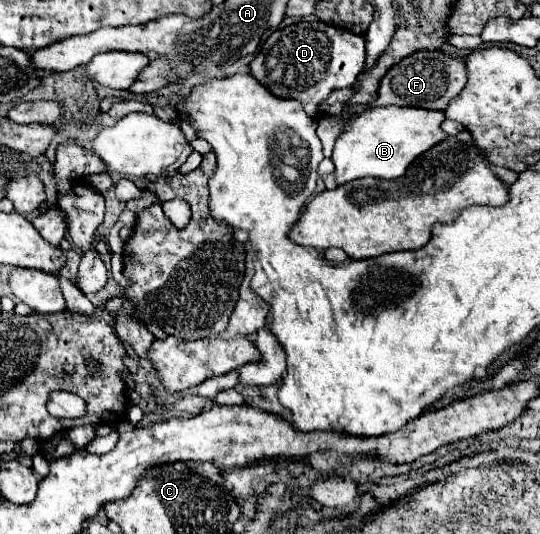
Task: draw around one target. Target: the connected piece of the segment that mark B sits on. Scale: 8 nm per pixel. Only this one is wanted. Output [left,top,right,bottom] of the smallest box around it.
[333,106,447,184]

